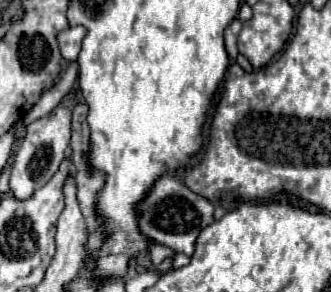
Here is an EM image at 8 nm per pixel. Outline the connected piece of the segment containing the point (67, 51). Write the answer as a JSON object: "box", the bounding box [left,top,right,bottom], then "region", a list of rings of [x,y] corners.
{"box":[58,26,86,60],"region":[[[74,26],[74,28],[66,28],[62,32],[58,32],[58,48],[64,60],[76,60],[78,52],[80,52],[80,44],[82,38],[86,34],[84,26]]]}

